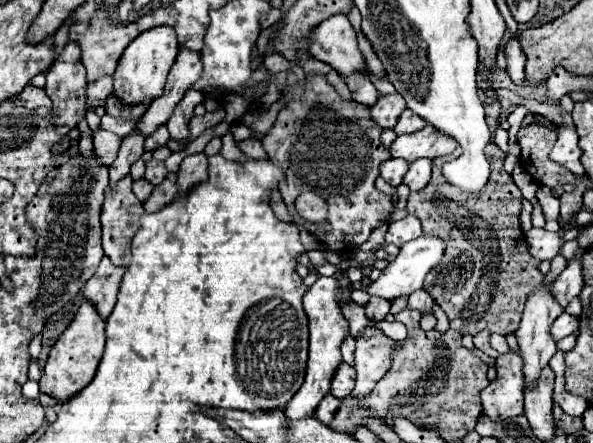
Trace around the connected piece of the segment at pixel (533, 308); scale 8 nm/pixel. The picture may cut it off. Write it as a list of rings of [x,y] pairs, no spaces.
[[[542,286],[538,288],[534,294],[528,296],[526,308],[524,308],[524,316],[520,322],[520,328],[514,332],[518,338],[518,346],[520,346],[520,354],[524,360],[522,372],[524,372],[524,386],[536,386],[542,368],[548,366],[550,358],[556,354],[556,342],[552,340],[552,336],[548,334],[552,322],[564,312],[560,310],[560,306],[556,306],[556,302],[552,302],[552,294],[550,294],[552,286]]]

